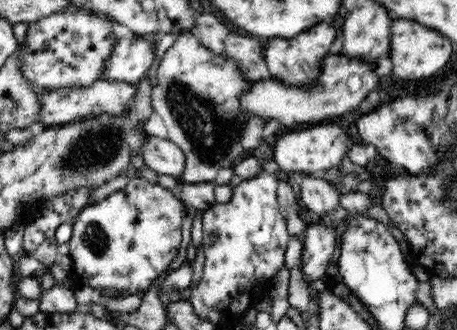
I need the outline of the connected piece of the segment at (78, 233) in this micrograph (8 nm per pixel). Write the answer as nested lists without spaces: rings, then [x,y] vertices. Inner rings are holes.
[[[130,174],[129,185],[86,207],[72,224],[72,236],[68,241],[73,258],[73,270],[69,273],[72,283],[76,288],[84,285],[90,285],[94,289],[117,288],[121,290],[123,297],[144,293],[161,272],[173,268],[181,258],[179,245],[183,212],[182,201],[173,197],[170,191],[139,175]]]

